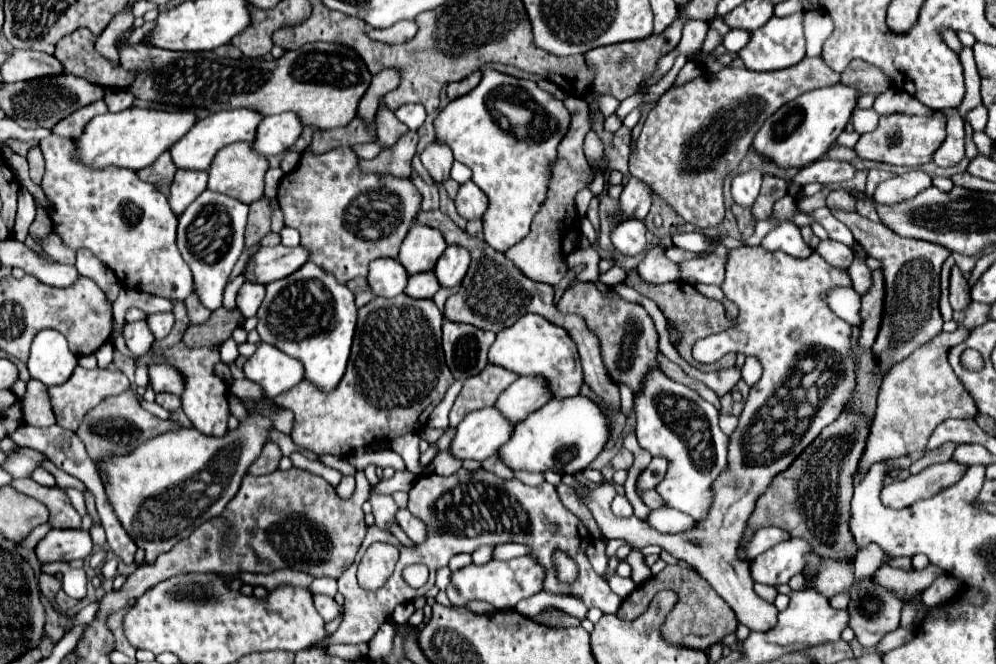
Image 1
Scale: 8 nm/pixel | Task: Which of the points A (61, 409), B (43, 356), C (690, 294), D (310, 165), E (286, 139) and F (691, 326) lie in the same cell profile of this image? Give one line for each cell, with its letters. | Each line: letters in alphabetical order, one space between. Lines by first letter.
A
B
C F
D
E

